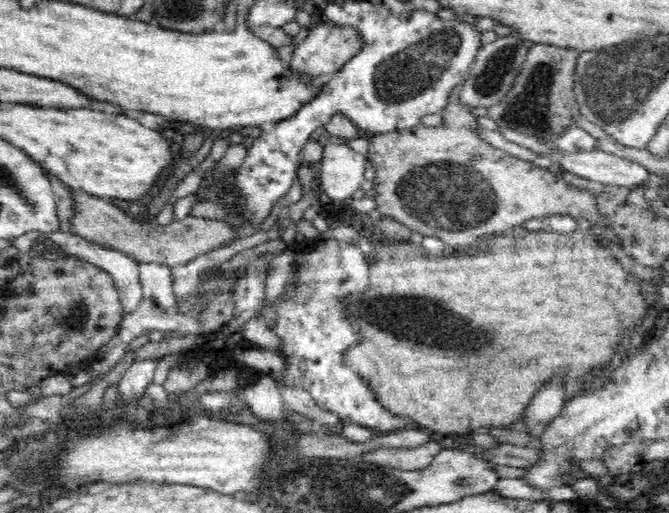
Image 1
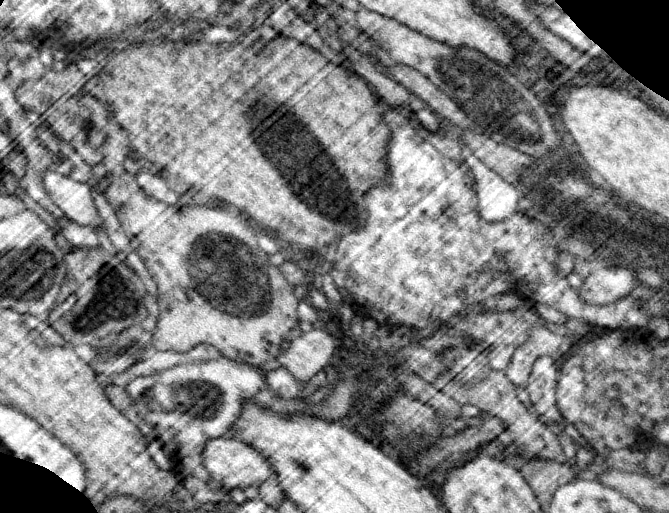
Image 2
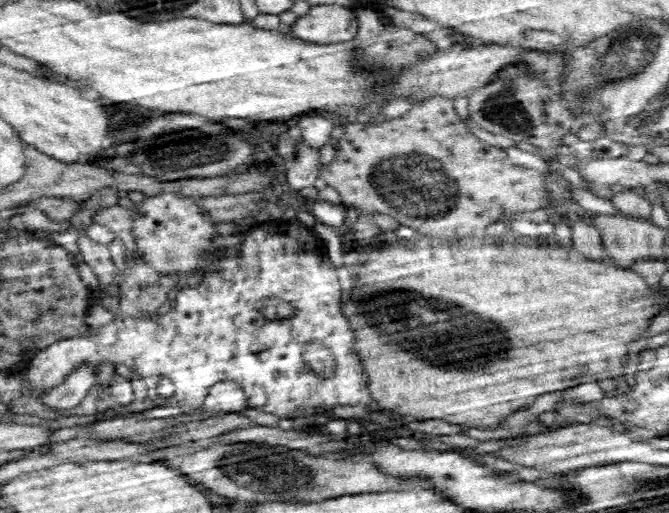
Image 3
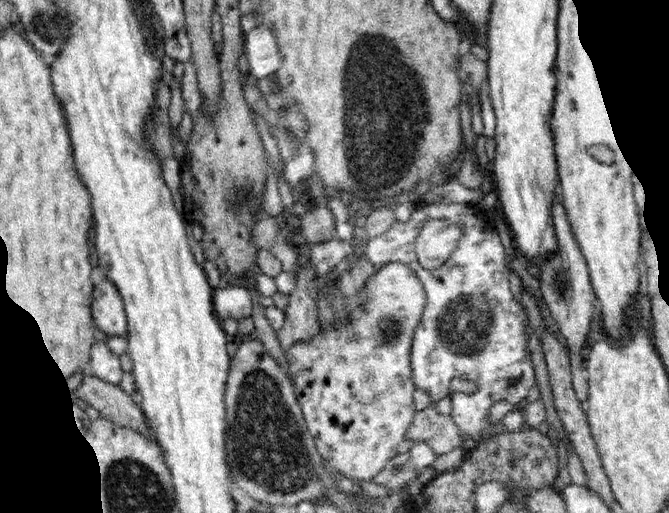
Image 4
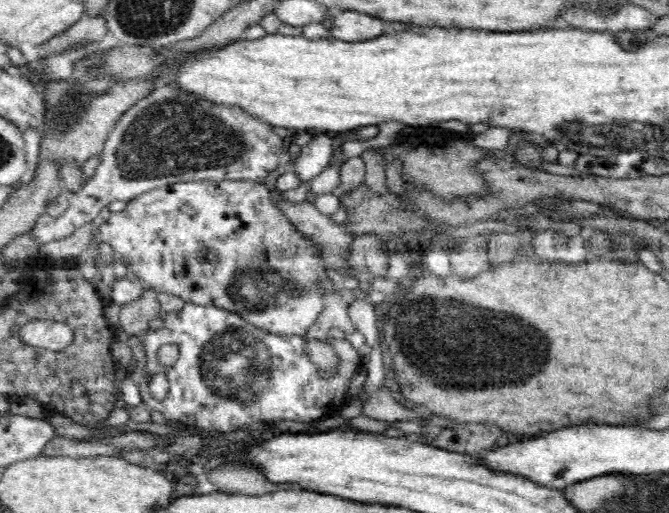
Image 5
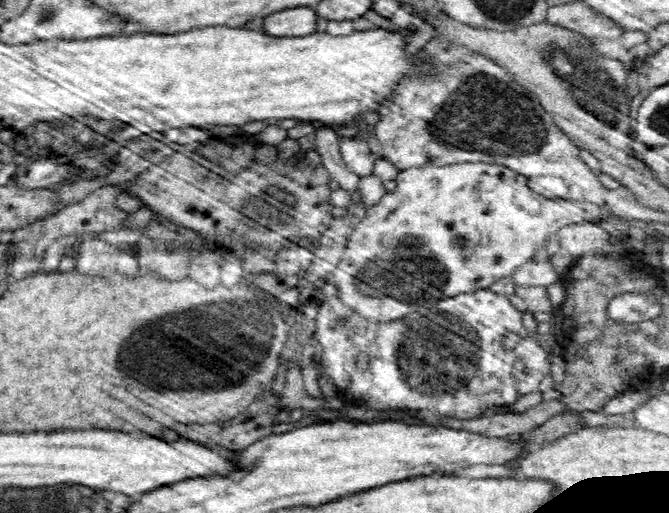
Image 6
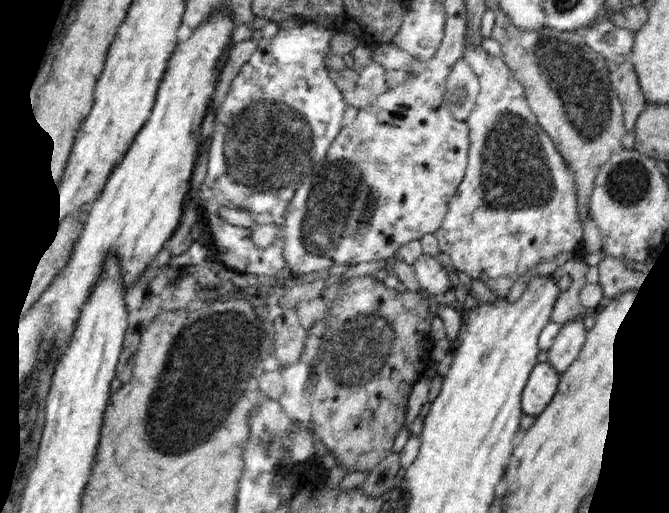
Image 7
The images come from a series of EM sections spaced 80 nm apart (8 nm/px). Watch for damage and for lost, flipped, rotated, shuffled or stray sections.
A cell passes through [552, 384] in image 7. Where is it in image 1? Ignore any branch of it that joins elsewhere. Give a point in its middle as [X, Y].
[329, 47]

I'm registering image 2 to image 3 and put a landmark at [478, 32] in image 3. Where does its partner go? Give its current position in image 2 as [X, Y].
[96, 375]

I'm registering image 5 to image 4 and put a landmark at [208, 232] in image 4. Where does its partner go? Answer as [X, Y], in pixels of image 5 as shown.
[392, 141]

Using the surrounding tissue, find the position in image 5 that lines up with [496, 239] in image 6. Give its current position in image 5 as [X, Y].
[174, 257]

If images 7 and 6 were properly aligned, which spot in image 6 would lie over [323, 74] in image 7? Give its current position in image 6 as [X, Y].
[520, 325]

